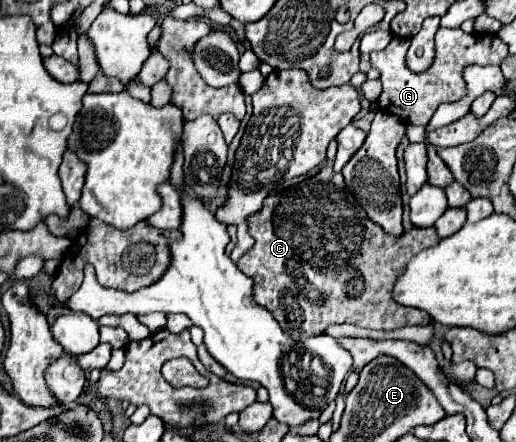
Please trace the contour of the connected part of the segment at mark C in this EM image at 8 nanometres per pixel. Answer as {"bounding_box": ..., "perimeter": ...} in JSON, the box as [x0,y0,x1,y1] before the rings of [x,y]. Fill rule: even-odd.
{"bounding_box":[237,165,439,339],"perimeter":[[[331,165],[309,179],[303,179],[289,189],[269,195],[263,209],[249,217],[249,229],[255,245],[237,261],[237,267],[253,279],[253,299],[265,307],[281,325],[281,329],[297,339],[323,333],[329,325],[351,323],[367,329],[401,329],[407,325],[429,325],[431,317],[419,309],[399,307],[391,299],[393,281],[405,271],[409,257],[415,257],[421,249],[435,247],[439,243],[435,227],[405,231],[399,237],[391,237],[377,223],[373,223],[365,209],[355,201],[353,193],[345,187],[343,175],[335,173]]]}

